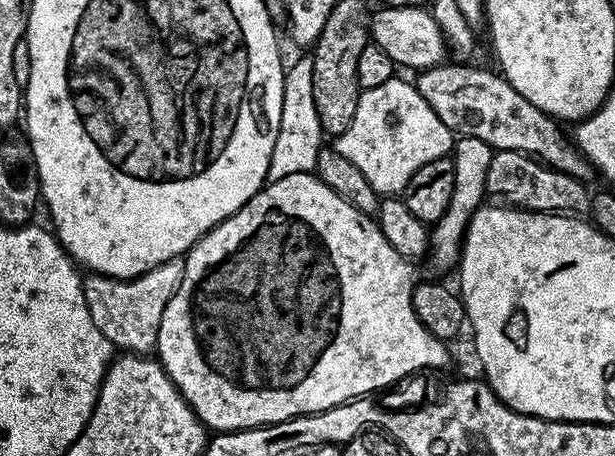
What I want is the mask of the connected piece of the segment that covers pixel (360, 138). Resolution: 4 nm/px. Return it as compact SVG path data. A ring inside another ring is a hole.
M392 82L378 84L378 88L370 88L361 93L358 100L358 112L354 112L354 121L350 128L342 132L335 139L334 149L336 153L346 156L350 164L356 165L358 172L370 180L370 184L381 196L403 195L406 184L410 184L410 176L422 168L422 164L430 164L430 160L438 160L451 155L454 149L454 135L450 128L434 124L434 115L426 100L420 98L420 94L414 88L408 88L400 94L400 103L392 102ZM400 113L400 118L392 122L392 114Z

